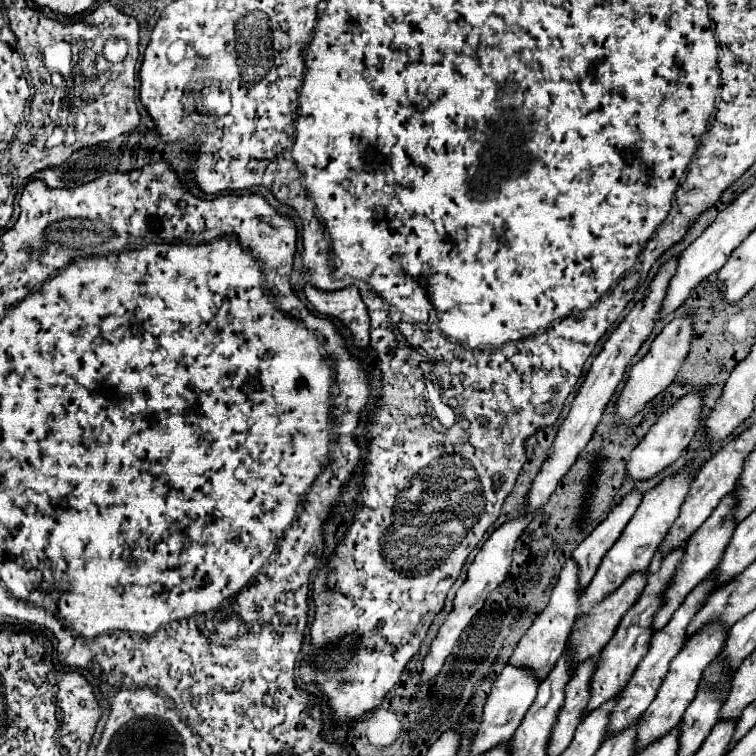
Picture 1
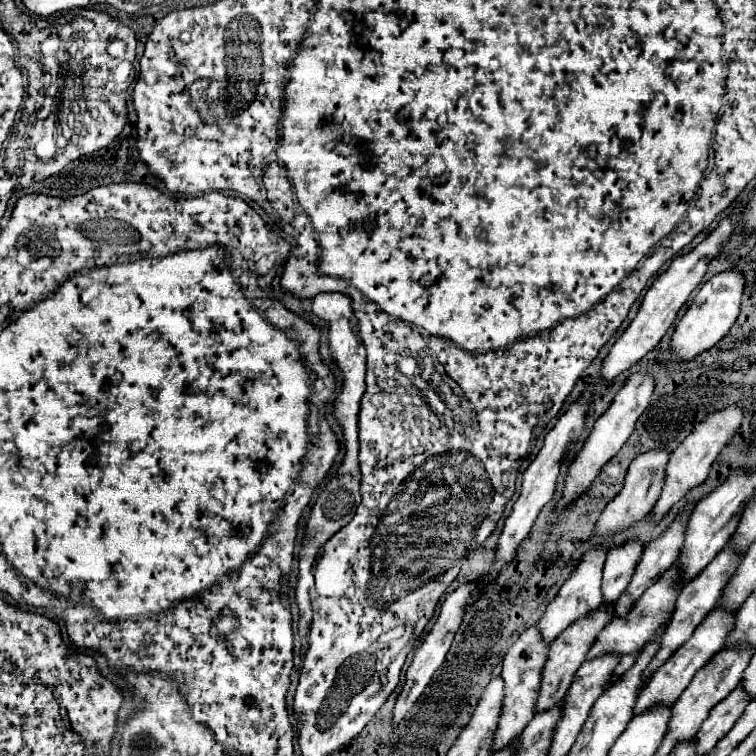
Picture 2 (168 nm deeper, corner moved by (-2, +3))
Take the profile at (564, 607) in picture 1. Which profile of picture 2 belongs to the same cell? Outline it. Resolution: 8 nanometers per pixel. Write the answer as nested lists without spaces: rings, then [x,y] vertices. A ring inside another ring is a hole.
[[[531,627],[515,641],[515,645],[505,655],[505,659],[503,659],[505,697],[503,697],[503,707],[501,707],[497,731],[495,731],[493,745],[491,745],[493,753],[505,749],[511,743],[511,739],[515,739],[517,733],[521,733],[525,729],[527,721],[531,721],[535,697],[539,693],[539,671],[543,669],[543,661],[547,659],[547,649],[549,649],[549,645],[539,643],[539,631],[535,627]]]

